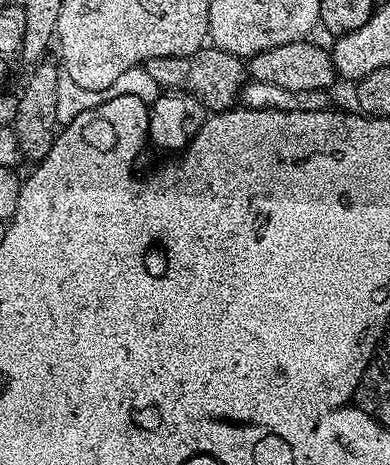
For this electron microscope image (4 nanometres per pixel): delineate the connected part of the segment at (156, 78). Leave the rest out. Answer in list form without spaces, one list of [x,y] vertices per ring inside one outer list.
[[[205,46],[194,54],[154,58],[142,65],[145,72],[160,90],[172,94],[196,96],[209,113],[227,112],[241,99],[242,89],[246,84],[246,64],[243,59],[215,46]]]

